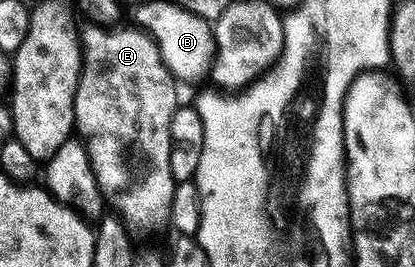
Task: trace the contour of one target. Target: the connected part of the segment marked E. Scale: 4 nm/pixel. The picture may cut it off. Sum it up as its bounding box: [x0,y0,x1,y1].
[74,23,180,229]

